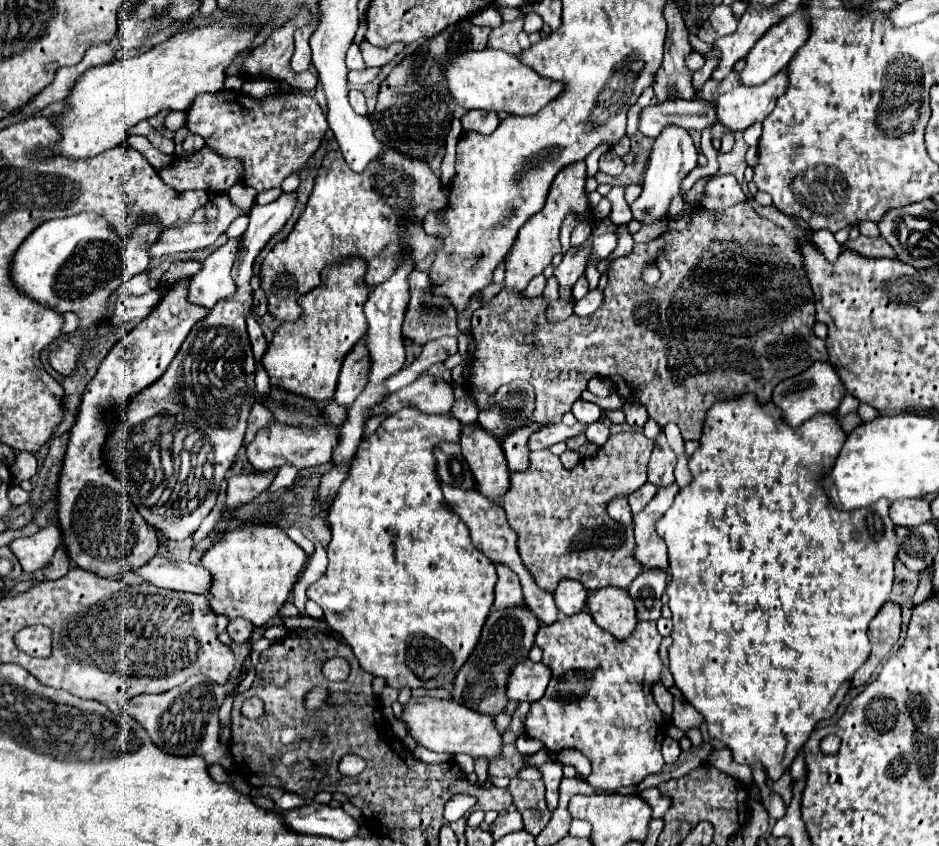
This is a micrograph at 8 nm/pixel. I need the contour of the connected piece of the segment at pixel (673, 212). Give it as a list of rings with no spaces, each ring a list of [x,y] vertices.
[[[677,195],[671,201],[667,218],[669,220],[675,219],[677,216],[681,216],[684,211],[685,201],[682,195]]]

